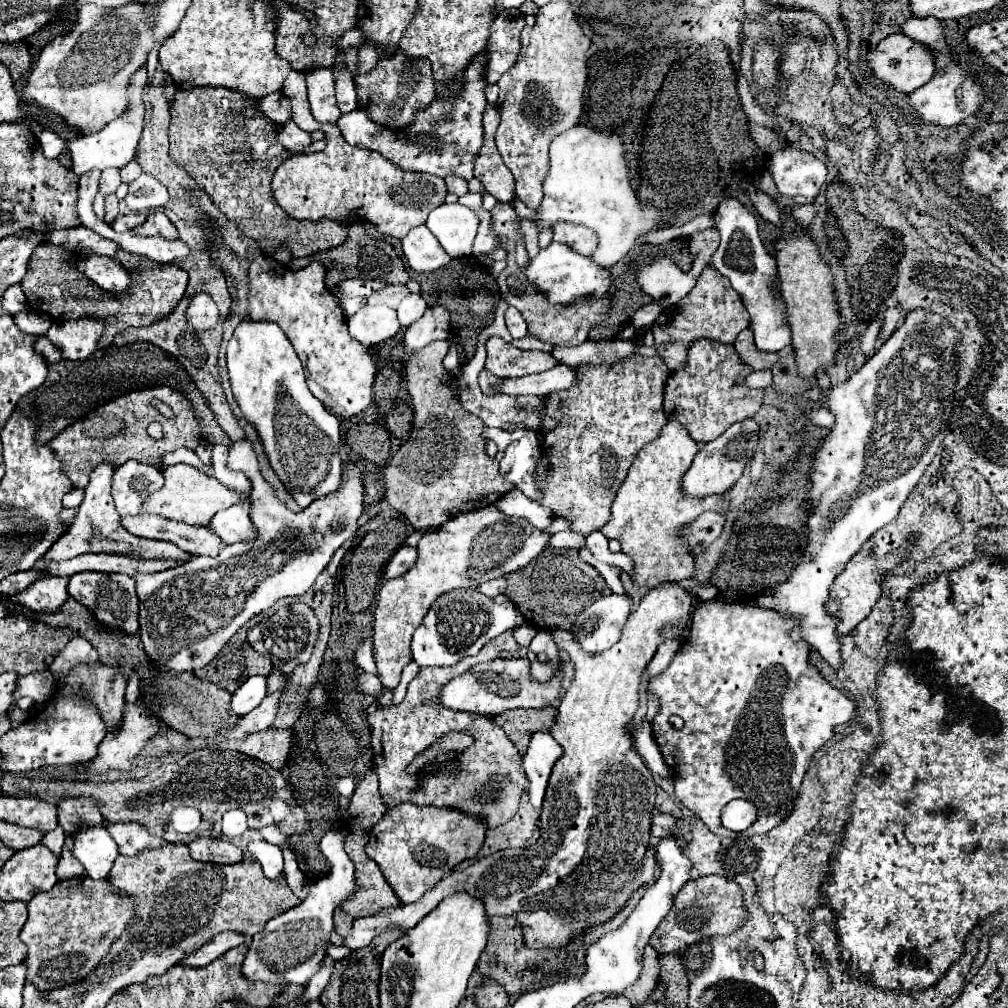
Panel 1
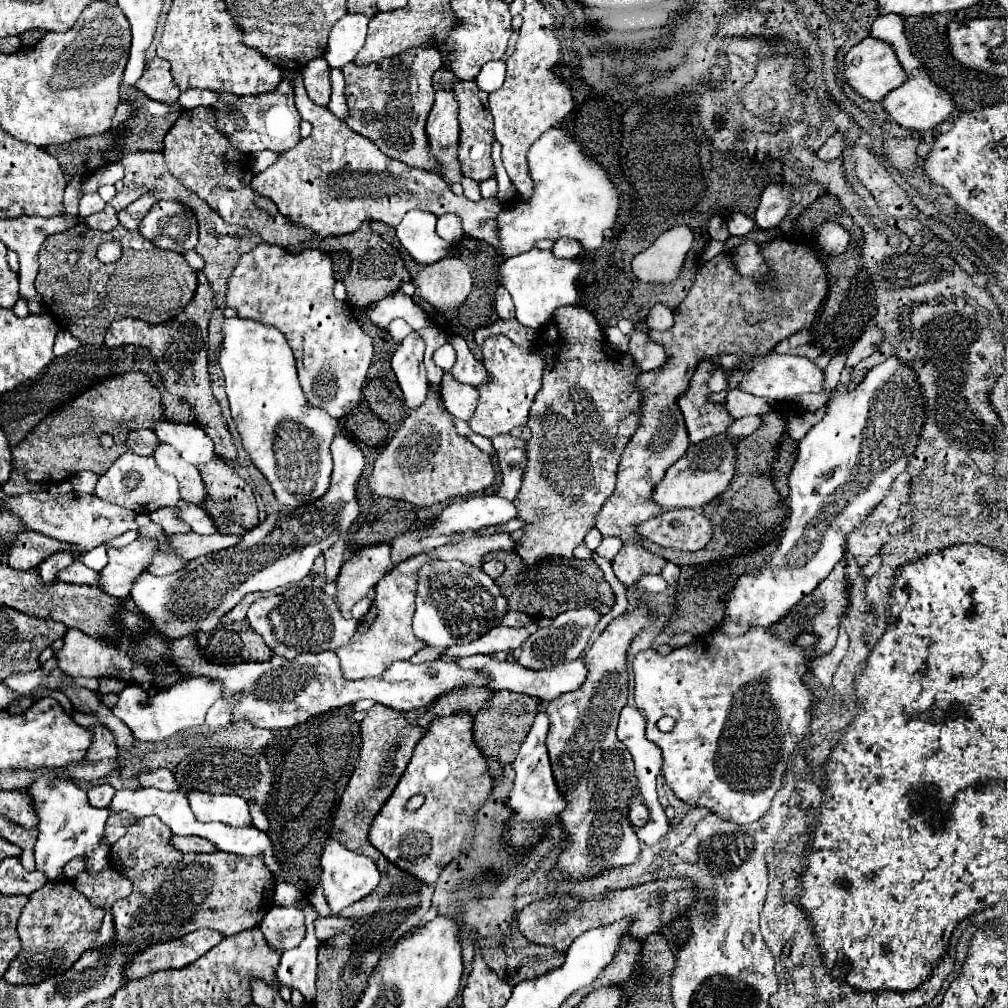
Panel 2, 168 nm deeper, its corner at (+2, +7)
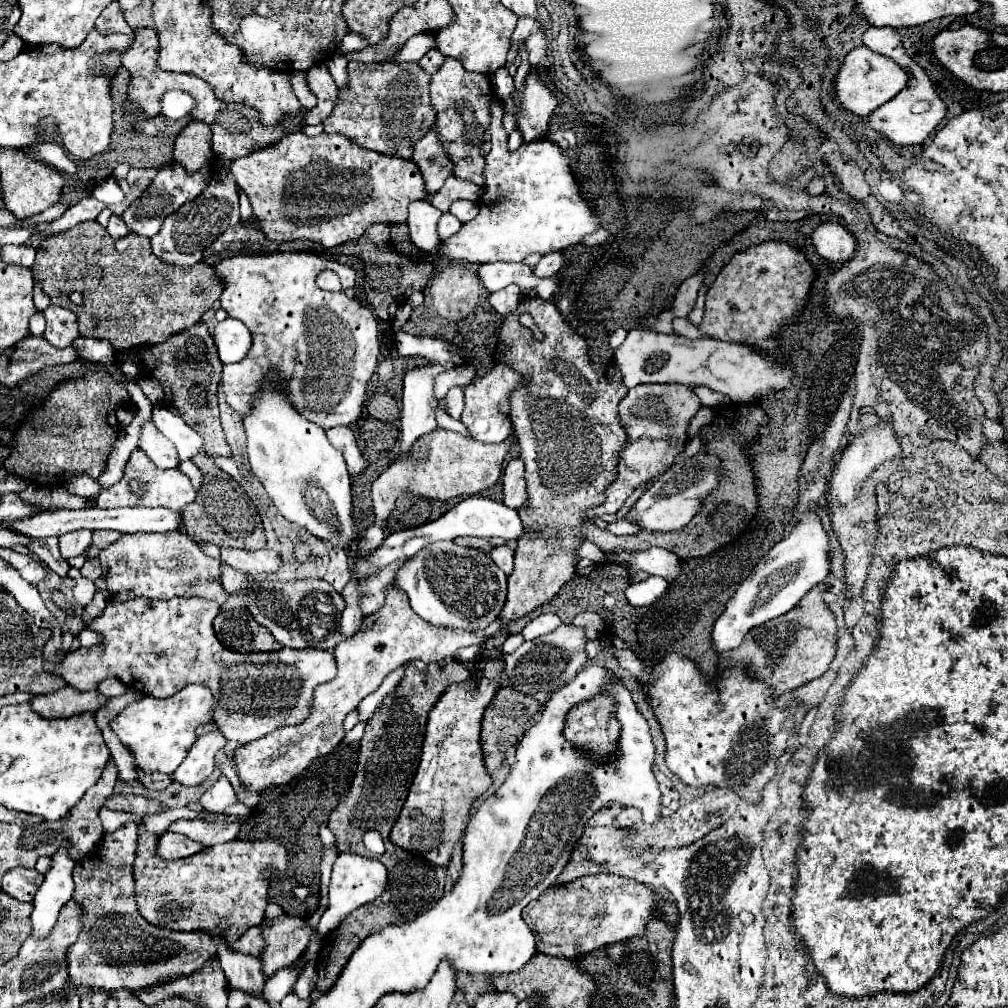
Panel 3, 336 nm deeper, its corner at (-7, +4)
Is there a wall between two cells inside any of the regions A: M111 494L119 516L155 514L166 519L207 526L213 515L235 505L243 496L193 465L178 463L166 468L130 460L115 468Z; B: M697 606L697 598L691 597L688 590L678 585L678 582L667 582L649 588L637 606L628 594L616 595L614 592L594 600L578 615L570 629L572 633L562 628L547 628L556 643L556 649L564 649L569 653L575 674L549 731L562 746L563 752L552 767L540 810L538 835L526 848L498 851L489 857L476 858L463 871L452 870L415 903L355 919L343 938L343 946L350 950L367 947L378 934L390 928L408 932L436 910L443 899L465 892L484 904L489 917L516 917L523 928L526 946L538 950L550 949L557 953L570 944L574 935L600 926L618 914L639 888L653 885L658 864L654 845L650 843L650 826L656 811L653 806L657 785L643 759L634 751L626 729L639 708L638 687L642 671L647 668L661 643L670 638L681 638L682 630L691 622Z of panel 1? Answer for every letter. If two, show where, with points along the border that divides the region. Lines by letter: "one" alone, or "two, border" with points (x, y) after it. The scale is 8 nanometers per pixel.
A: two, border (162, 469), (164, 482), (143, 503), (140, 510), (141, 513)
B: two, border (635, 605), (622, 627), (619, 638), (607, 649), (585, 651), (570, 635), (571, 633)

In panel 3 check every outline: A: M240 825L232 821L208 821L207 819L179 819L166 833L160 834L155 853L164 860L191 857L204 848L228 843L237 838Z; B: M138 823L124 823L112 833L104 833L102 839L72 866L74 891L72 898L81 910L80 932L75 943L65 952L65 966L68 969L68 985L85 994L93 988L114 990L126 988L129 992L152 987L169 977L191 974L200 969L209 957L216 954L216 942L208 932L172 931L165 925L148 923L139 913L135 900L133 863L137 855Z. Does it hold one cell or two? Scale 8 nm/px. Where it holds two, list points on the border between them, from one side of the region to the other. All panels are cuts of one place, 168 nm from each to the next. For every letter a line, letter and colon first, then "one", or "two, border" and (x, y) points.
A: two, border (169, 830), (186, 834), (204, 847)
B: one

